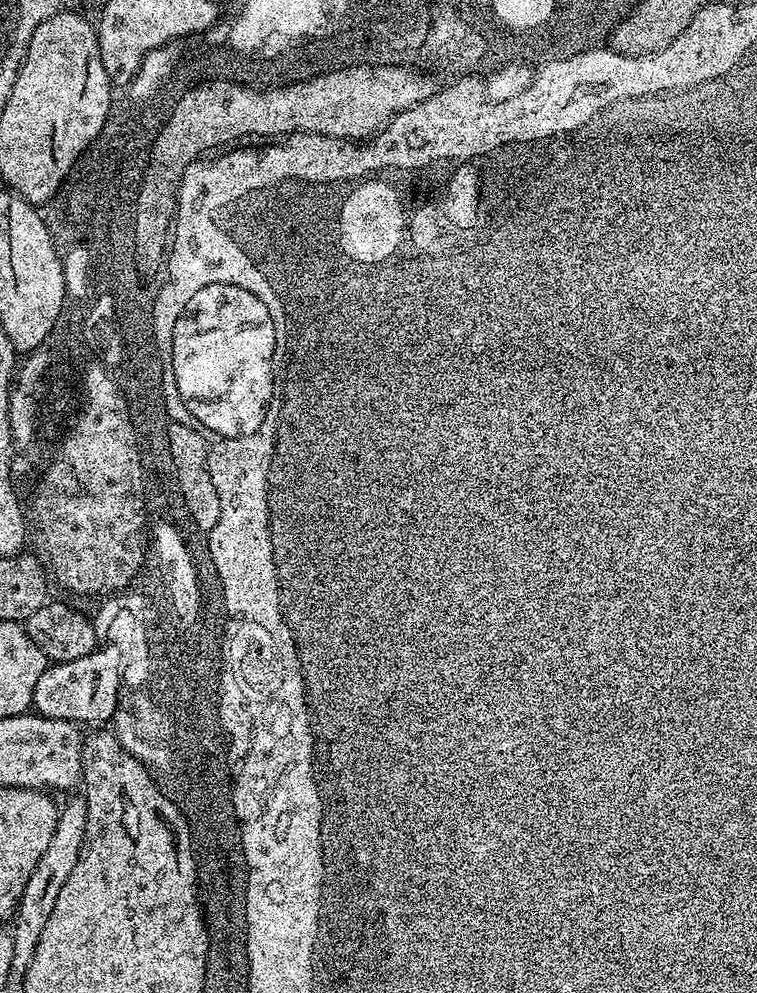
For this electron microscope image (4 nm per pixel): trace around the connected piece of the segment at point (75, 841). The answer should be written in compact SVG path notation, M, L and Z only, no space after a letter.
M85 798L70 800L65 805L61 805L60 818L55 826L54 837L50 838L50 844L46 846L45 853L39 858L38 866L35 868L34 874L30 876L26 890L23 891L23 898L17 909L12 932L36 932L37 936L41 938L44 927L58 901L58 895L85 849L88 808L89 802Z

